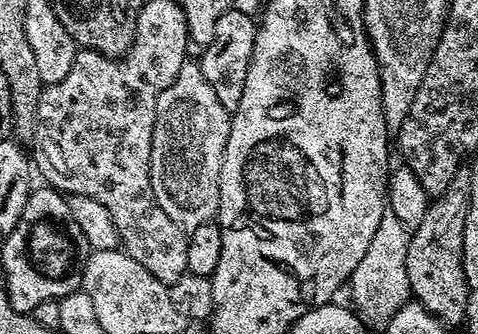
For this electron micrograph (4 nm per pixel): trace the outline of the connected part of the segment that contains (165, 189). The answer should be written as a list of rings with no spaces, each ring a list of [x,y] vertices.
[[[187,60],[176,80],[160,94],[157,100],[156,120],[153,126],[152,155],[149,157],[150,182],[160,208],[173,223],[188,234],[206,222],[213,221],[219,208],[220,168],[230,135],[231,113],[220,104],[216,92],[204,79],[197,61]]]

